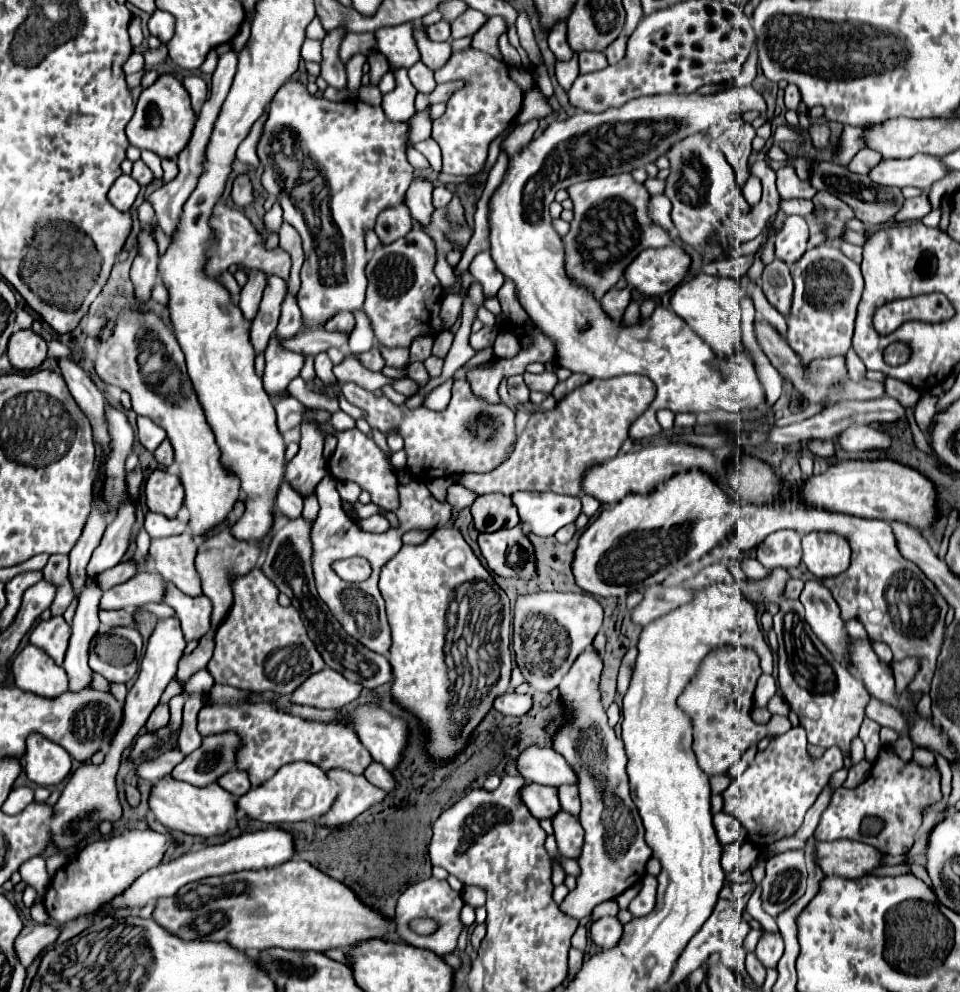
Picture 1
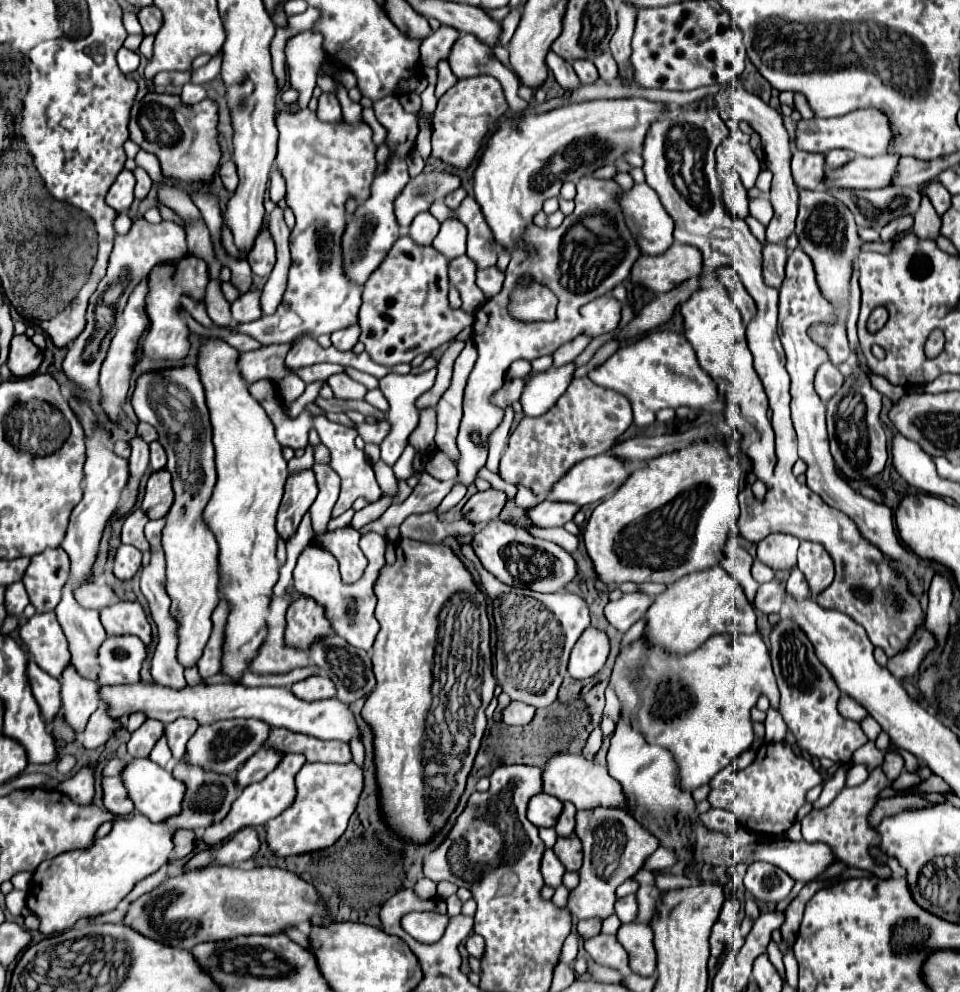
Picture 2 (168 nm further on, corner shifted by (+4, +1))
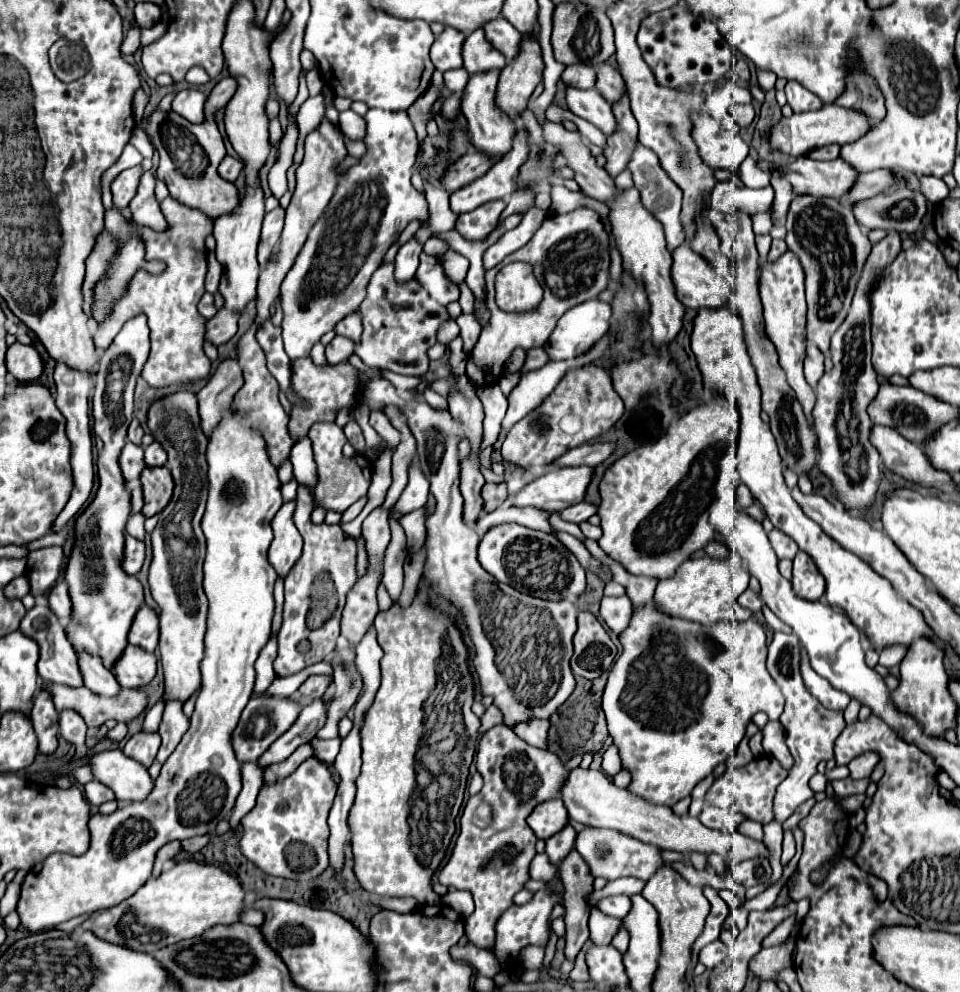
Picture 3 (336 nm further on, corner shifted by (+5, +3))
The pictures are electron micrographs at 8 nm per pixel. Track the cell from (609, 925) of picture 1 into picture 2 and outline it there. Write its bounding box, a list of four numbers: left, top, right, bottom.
[584,934,628,974]

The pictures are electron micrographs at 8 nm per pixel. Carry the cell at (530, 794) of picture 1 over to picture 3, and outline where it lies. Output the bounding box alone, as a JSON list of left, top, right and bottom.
[527,798,569,840]

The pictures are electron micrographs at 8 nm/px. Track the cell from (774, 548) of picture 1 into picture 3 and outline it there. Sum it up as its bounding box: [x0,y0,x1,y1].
[769,528,797,558]

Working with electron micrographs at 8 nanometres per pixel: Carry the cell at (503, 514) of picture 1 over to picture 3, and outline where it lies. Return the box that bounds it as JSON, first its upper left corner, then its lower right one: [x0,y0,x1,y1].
[481,484,507,512]

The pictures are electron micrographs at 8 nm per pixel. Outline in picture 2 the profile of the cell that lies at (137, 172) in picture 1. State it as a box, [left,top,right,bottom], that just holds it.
[134,168,152,200]

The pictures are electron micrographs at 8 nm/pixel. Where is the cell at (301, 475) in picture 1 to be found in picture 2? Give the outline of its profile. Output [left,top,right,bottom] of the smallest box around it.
[276,470,318,542]

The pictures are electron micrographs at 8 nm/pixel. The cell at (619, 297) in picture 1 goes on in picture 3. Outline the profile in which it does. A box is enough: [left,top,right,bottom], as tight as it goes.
[545,298,611,360]

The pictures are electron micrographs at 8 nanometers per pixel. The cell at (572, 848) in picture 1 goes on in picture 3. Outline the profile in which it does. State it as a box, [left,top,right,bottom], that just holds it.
[559,848,593,958]

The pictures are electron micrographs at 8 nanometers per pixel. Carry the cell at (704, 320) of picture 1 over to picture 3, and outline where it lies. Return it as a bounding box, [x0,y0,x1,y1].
[691,304,933,648]

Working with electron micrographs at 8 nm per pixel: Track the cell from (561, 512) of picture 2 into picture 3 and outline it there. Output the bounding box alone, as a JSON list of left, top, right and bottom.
[559,502,597,524]

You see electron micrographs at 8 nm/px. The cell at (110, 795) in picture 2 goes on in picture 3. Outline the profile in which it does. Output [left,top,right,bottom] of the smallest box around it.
[85,780,117,806]

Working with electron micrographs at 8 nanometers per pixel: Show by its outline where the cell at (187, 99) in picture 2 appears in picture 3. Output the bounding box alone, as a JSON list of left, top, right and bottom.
[171,88,205,122]

